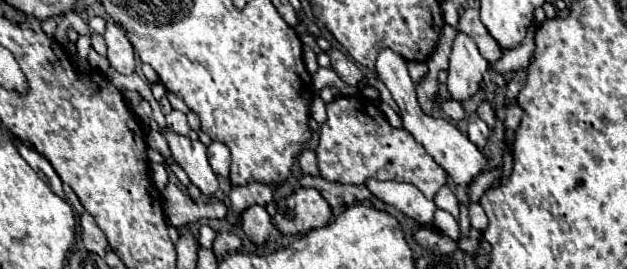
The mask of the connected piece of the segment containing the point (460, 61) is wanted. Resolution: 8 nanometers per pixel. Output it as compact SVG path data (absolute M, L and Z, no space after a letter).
M457 33L453 41L453 51L449 57L449 69L447 69L449 97L461 103L471 99L481 87L481 79L487 67L489 63L479 53L475 41L465 33Z

